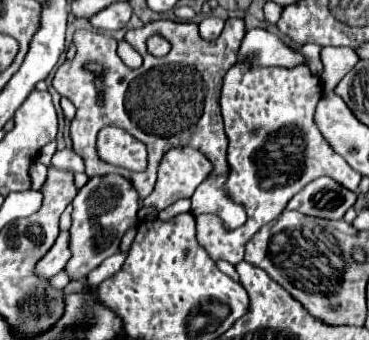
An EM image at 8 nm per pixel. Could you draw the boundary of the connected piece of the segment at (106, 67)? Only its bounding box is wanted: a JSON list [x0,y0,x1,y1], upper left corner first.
[53,17,245,199]

